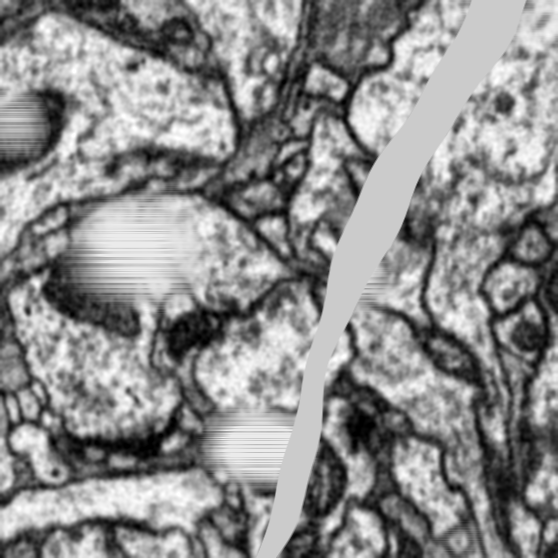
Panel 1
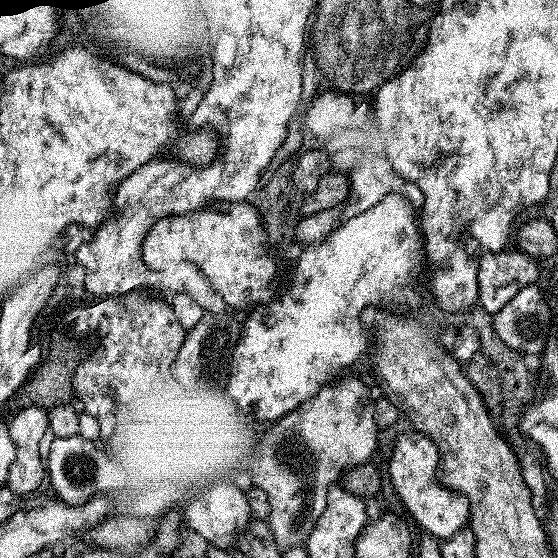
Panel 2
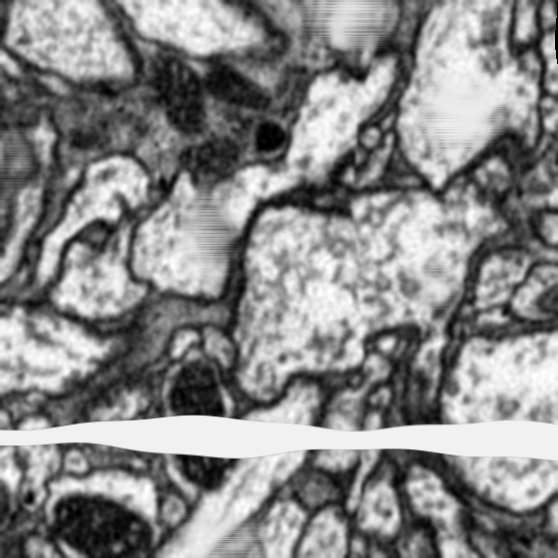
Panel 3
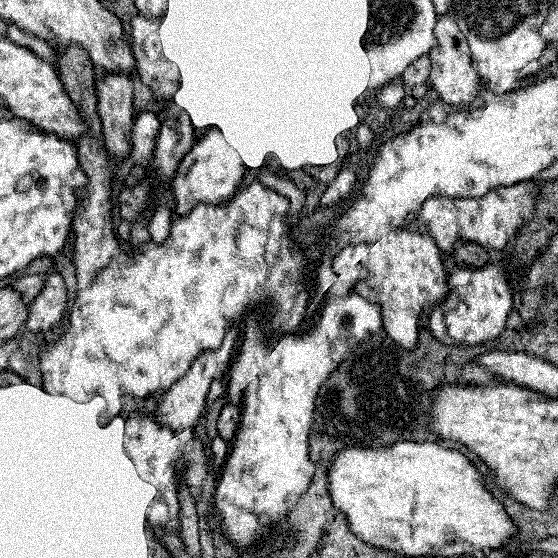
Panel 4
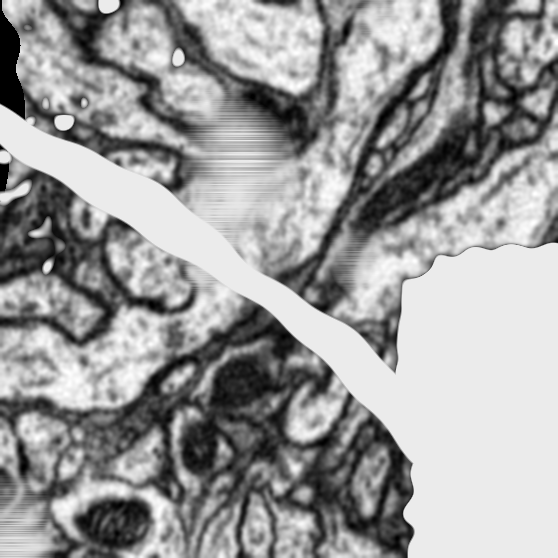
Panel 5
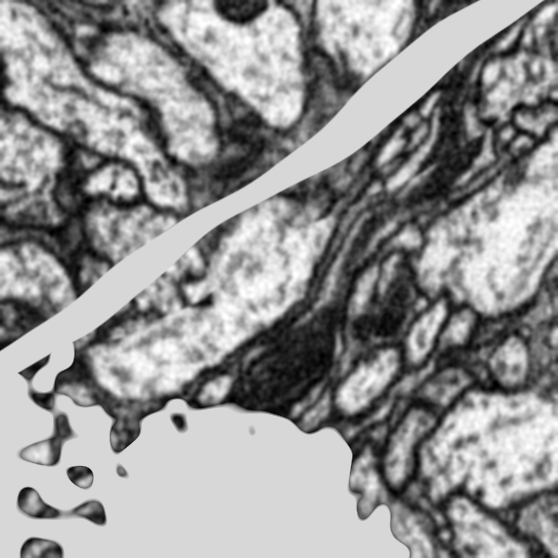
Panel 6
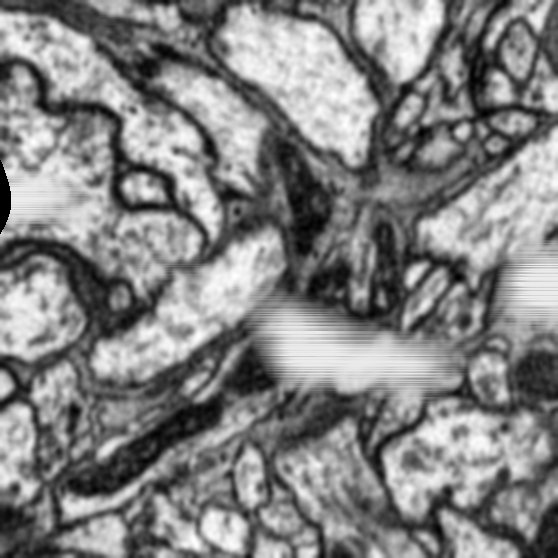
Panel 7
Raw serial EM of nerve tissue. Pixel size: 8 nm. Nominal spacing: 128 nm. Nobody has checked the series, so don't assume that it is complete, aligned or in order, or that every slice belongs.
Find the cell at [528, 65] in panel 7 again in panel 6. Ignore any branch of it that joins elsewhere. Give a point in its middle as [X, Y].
[537, 121]

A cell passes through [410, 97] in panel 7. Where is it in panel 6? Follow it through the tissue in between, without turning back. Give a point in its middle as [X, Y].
[395, 147]

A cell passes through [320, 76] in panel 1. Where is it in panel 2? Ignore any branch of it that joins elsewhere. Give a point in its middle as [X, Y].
[330, 117]

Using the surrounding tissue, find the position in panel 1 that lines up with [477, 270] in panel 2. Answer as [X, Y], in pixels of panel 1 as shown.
[487, 283]

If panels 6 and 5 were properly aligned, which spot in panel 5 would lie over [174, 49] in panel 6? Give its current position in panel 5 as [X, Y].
[210, 37]

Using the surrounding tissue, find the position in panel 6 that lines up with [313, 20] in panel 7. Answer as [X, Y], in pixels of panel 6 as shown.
[286, 9]

